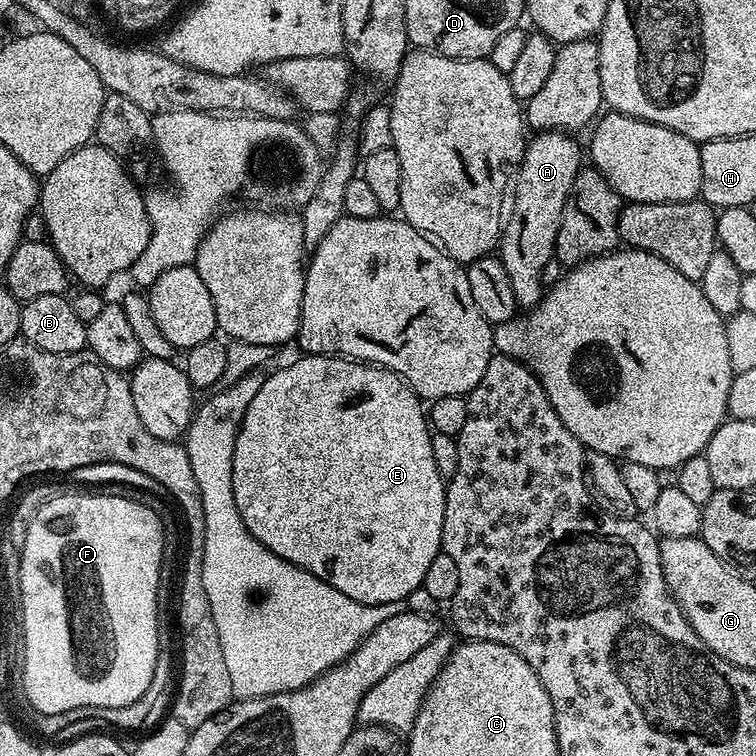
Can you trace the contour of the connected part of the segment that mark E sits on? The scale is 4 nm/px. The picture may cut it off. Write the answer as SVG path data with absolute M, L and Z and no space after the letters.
M309 356L299 357L293 364L277 370L273 376L265 375L261 389L250 402L242 418L238 438L234 442L234 502L242 522L266 550L278 554L286 562L309 572L314 578L329 583L349 598L362 604L382 604L407 601L408 595L415 588L421 587L426 578L426 566L442 550L440 535L444 521L445 477L440 475L438 466L434 466L432 449L432 432L425 405L419 396L409 388L408 383L388 368L366 364L359 360L349 360L343 356Z

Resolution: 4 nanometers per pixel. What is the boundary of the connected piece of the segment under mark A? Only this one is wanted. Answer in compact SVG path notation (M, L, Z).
M536 132L533 137L533 140L531 137L527 141L524 156L514 176L510 211L503 221L498 245L500 261L502 266L506 266L506 274L510 274L510 282L514 286L514 298L524 310L531 310L546 291L546 284L540 279L543 278L548 263L553 263L562 210L574 186L574 178L582 167L581 145L579 148L569 133Z

